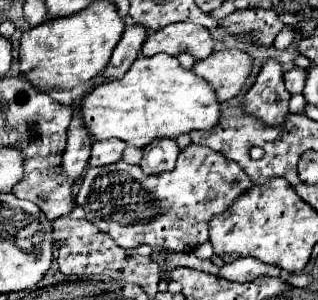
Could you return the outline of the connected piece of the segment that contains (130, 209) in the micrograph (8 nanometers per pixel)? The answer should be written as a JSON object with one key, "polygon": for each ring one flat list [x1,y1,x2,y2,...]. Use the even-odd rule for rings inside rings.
{"polygon":[[190,145,180,151,176,169,160,175,144,175,138,165,124,161,90,167,76,201,86,211,86,219,116,239,120,247,150,245,154,249,192,251,208,241,210,219,224,213,250,187,250,177,236,161,208,147]]}

